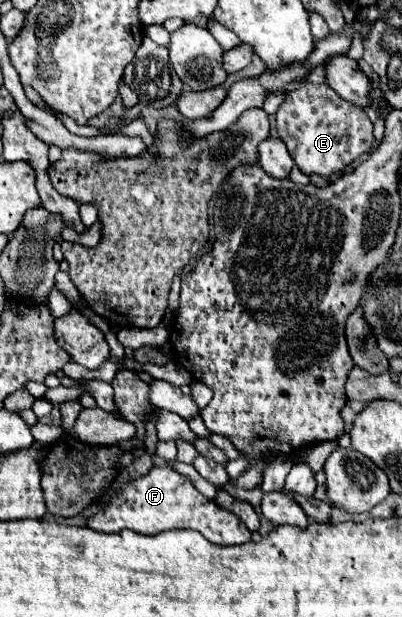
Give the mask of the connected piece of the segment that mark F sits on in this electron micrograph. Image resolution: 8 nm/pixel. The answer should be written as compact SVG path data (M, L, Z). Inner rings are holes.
M151 467L145 475L123 483L117 489L117 495L103 499L103 503L103 509L87 519L89 529L103 533L131 529L141 535L157 535L169 529L195 529L217 545L247 543L251 539L251 531L239 521L239 517L219 507L213 499L203 497L187 477L175 473L169 467Z

